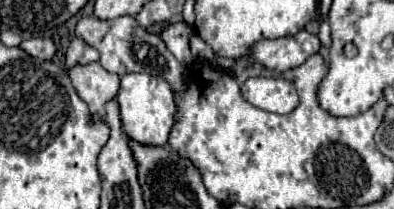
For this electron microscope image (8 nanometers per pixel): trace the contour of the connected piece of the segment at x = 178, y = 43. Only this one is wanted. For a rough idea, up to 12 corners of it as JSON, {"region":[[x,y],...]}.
{"region":[[184,22],[170,24],[162,42],[182,64],[194,60],[188,48],[192,28]]}

